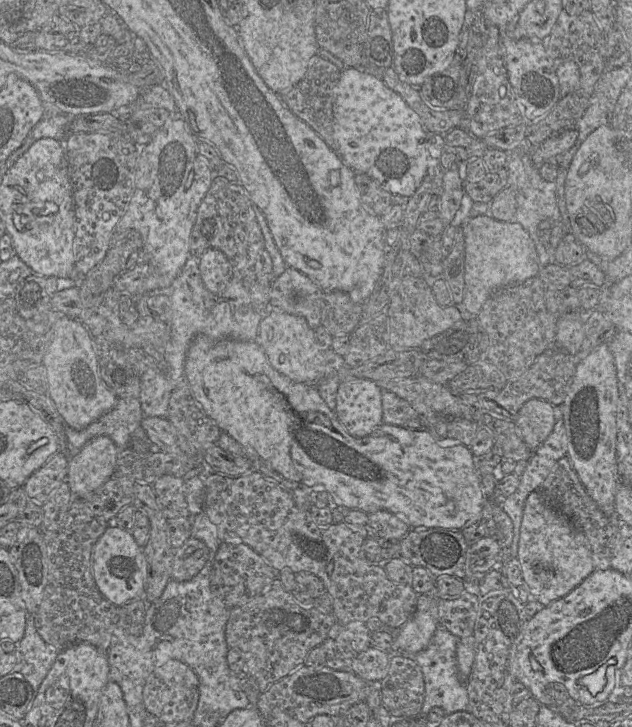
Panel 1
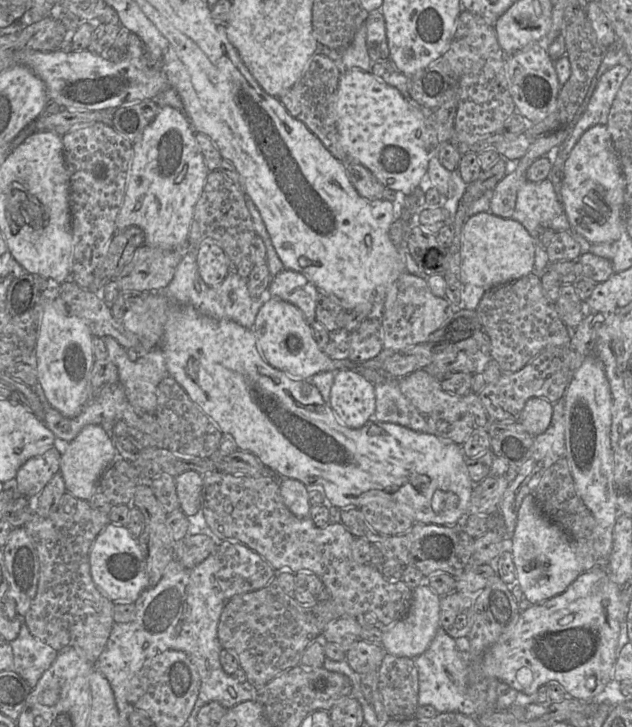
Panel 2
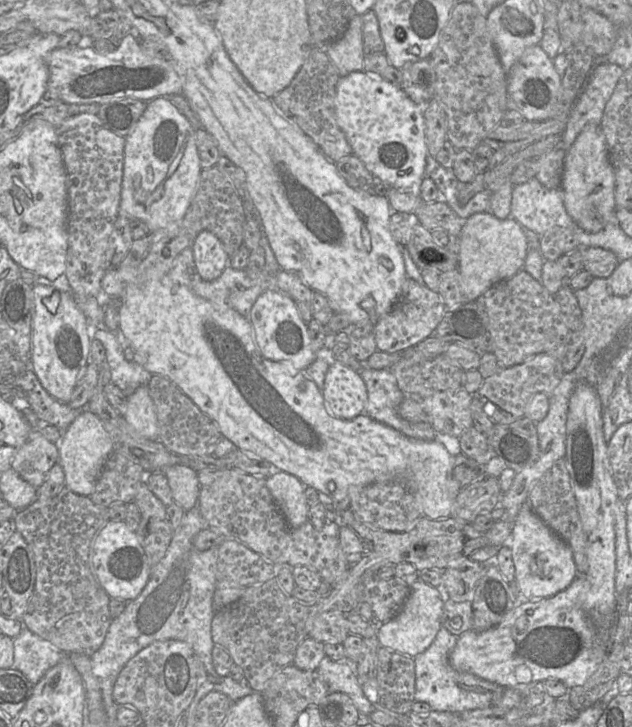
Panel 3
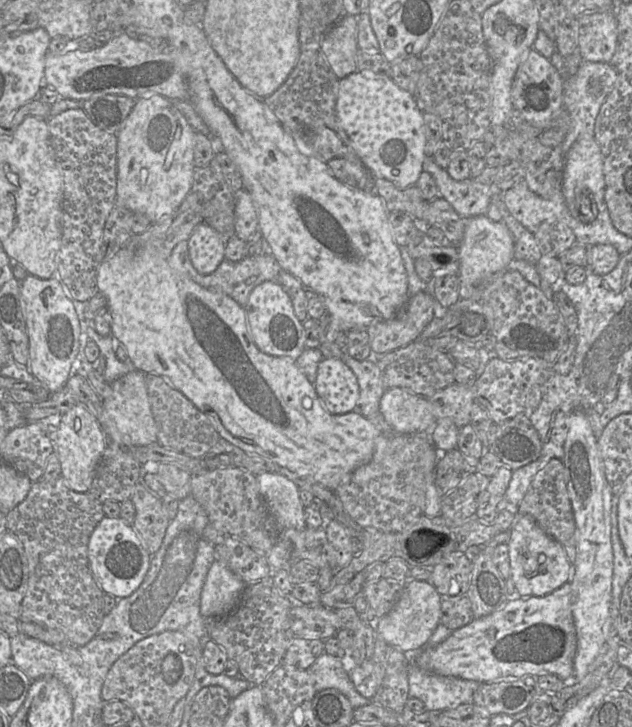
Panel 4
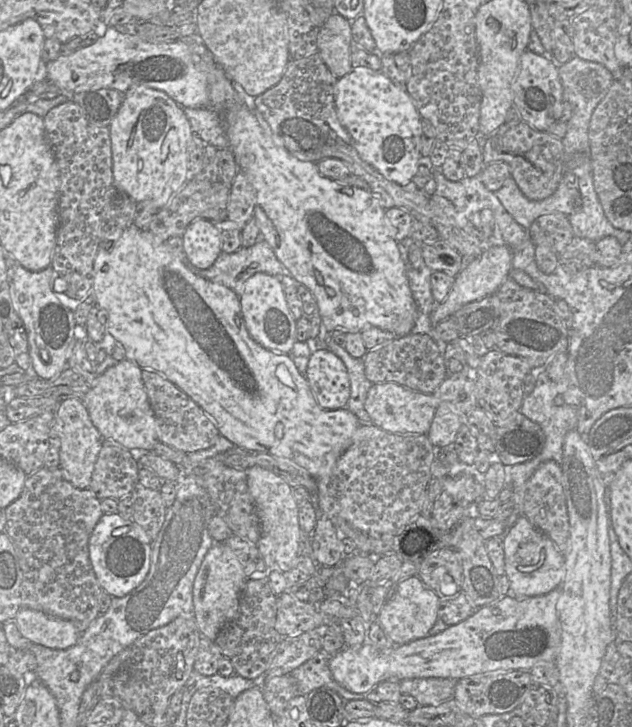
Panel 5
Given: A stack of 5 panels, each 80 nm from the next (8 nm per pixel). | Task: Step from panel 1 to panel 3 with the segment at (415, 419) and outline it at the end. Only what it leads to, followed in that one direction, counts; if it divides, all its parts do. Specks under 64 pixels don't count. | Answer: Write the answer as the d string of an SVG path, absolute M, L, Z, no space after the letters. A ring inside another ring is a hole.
M363 367L359 371L368 394L364 413L404 435L426 441L436 440L436 432L428 421L411 423L398 414L398 406L406 397L390 369Z

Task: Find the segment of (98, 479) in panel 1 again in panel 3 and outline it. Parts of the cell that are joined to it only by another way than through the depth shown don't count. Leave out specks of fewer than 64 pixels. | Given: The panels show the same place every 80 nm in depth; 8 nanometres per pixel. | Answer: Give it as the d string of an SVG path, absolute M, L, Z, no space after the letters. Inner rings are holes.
M83 409L54 444L58 447L58 462L64 472L66 487L76 494L90 496L95 490L97 478L106 459L114 450L110 436L99 417L89 409Z

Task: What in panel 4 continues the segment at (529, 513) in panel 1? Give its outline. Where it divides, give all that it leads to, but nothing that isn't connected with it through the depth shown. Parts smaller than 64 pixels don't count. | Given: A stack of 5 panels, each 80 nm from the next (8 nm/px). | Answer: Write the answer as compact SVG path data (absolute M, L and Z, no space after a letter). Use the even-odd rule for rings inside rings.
M521 514L512 524L507 542L510 577L521 600L543 597L564 585L569 578L571 563L563 546L550 537L530 516Z

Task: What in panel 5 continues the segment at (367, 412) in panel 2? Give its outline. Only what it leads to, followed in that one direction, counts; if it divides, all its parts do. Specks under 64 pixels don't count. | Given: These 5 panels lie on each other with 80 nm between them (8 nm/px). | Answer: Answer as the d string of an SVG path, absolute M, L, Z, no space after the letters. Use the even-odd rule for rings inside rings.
M318 347L311 354L305 378L321 408L346 407L351 393L348 371L343 361L328 348Z

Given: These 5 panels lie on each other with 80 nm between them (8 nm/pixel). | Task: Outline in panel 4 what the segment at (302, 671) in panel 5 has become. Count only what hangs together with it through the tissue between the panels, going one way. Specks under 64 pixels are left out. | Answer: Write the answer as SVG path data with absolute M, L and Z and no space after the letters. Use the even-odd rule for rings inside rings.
M327 653L320 655L307 669L313 678L317 691L333 688L343 693L350 701L353 708L367 705L370 699L362 696L355 688L349 677L351 664L346 658L337 658Z

